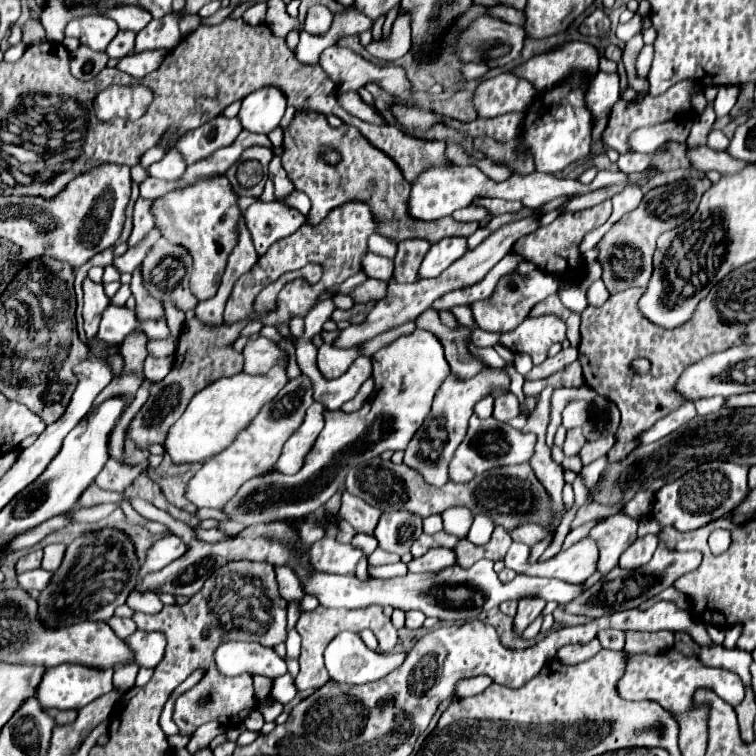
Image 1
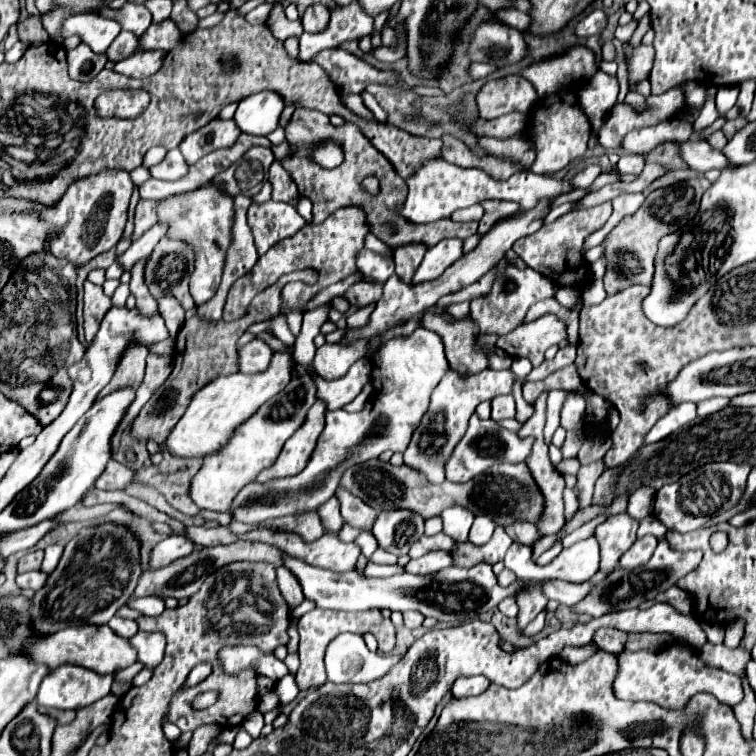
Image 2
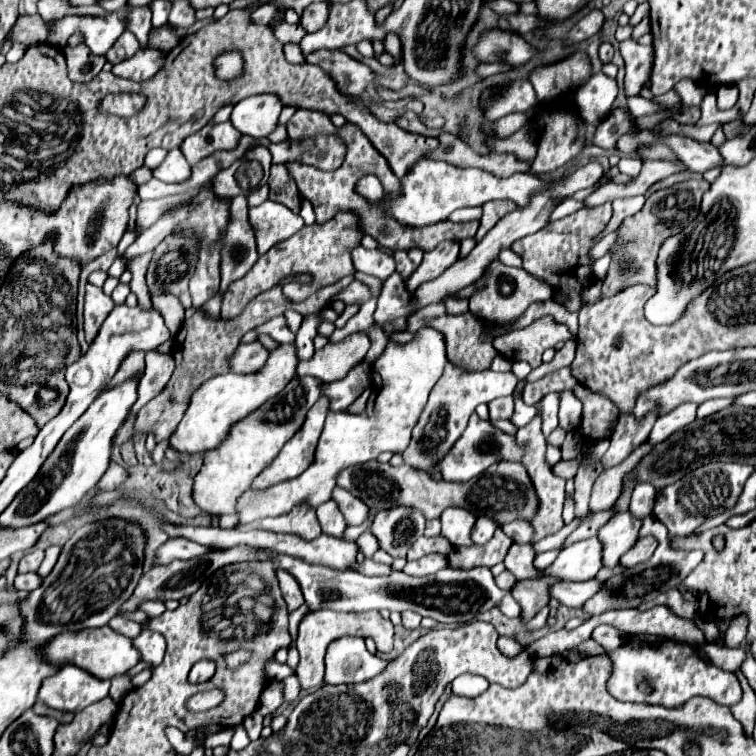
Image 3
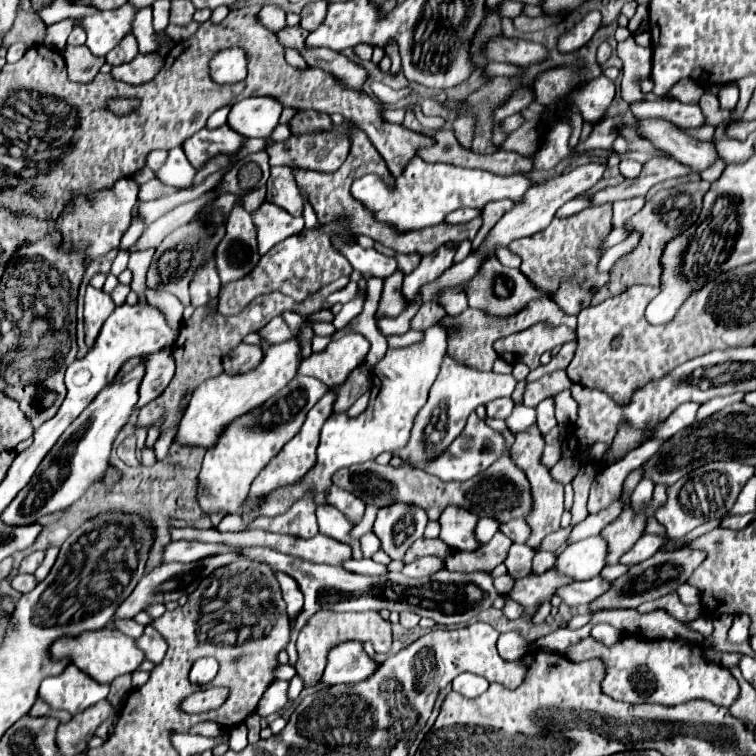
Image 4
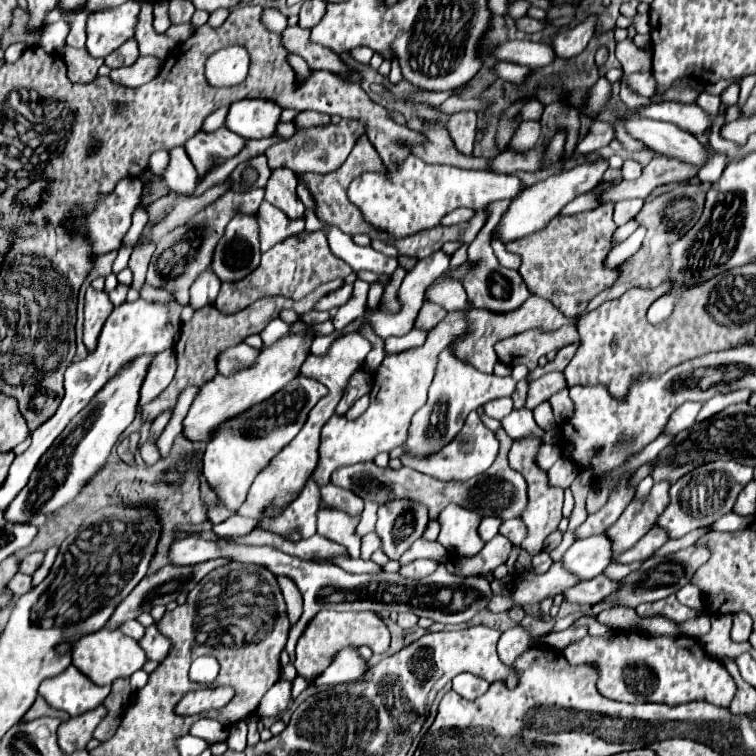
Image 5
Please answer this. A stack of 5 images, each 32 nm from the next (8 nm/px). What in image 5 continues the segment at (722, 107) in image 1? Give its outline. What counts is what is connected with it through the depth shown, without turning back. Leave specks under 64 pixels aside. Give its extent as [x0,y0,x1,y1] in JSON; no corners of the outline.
[720,84,738,108]

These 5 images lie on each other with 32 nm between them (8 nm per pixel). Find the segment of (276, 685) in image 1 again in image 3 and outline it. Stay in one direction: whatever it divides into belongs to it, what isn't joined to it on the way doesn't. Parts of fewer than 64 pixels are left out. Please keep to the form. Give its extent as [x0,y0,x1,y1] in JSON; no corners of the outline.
[282,674,300,702]

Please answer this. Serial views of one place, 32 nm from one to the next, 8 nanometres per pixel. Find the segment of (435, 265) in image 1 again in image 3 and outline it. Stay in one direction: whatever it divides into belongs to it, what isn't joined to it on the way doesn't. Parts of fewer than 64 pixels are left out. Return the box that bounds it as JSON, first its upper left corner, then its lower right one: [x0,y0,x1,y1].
[406,240,460,288]

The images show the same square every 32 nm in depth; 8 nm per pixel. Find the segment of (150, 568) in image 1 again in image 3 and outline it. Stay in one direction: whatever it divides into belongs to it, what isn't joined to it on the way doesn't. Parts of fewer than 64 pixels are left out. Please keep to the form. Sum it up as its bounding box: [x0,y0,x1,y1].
[156,538,208,566]

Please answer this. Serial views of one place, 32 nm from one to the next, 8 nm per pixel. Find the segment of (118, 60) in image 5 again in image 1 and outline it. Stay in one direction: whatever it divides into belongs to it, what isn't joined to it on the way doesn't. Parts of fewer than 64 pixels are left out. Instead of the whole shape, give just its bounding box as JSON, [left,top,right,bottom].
[106,30,136,58]

